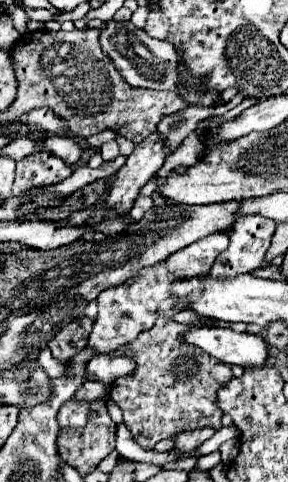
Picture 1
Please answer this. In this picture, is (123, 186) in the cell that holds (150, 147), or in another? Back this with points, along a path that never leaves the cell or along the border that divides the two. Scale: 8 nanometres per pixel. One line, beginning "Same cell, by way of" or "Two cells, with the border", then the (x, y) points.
Same cell, by way of (139, 167)

